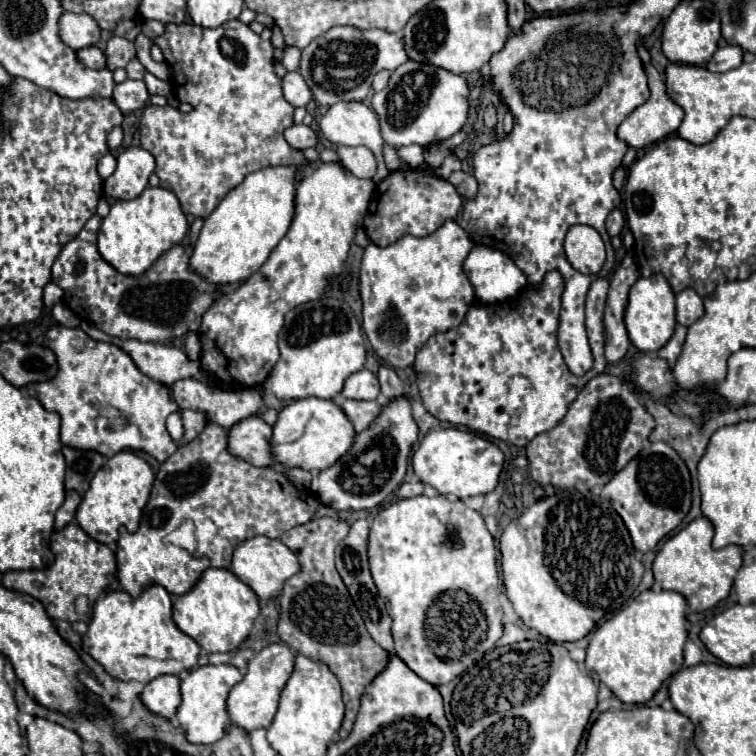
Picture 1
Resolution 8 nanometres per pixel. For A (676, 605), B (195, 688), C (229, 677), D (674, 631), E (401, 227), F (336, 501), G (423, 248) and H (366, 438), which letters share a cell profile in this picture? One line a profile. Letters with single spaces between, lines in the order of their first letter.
A D
B C
E
F H
G

